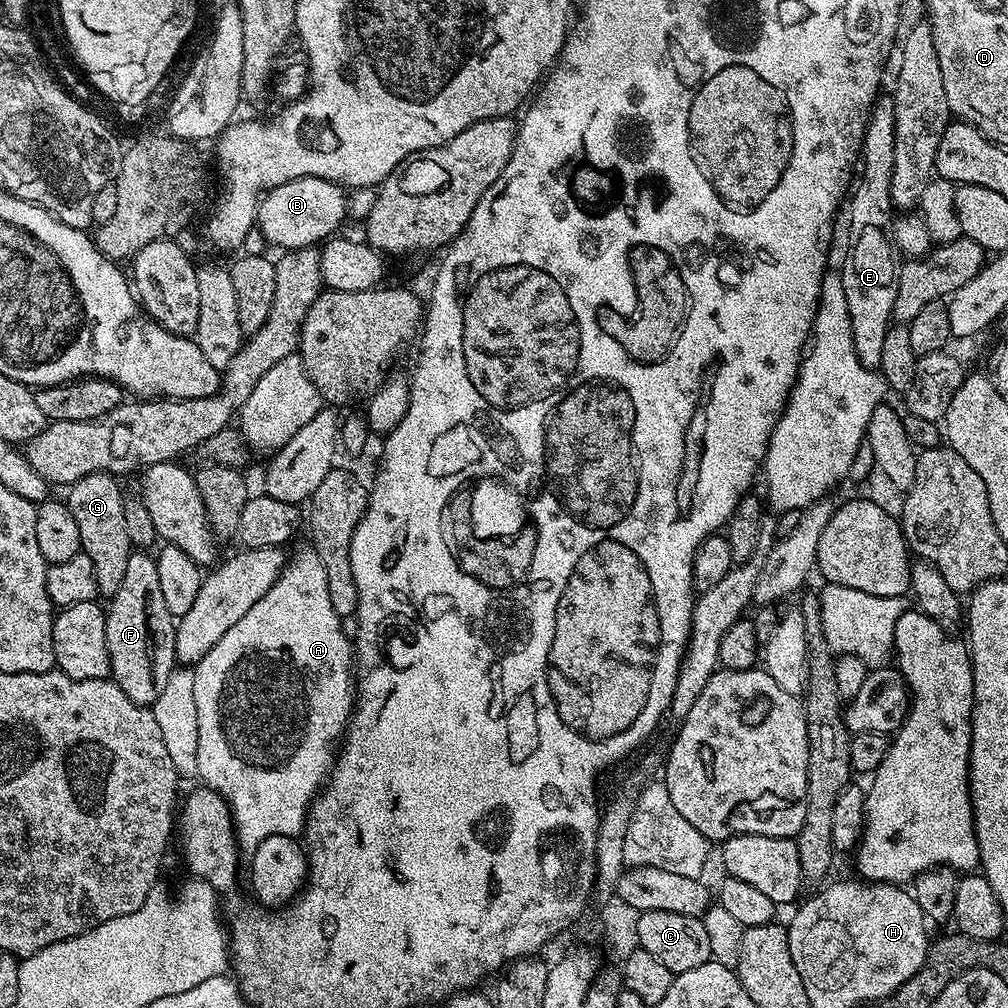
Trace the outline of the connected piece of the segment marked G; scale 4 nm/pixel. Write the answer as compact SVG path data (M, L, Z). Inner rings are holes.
M110 472L86 474L86 478L78 478L78 482L70 485L66 495L70 514L74 514L74 522L78 522L80 550L94 562L94 576L98 578L98 590L104 598L118 594L118 586L122 586L122 578L126 575L126 562L134 551L130 534L126 534L126 496L120 493L116 480L119 479Z

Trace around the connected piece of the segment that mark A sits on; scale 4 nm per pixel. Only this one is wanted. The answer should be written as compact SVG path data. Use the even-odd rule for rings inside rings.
M311 550L300 552L285 563L283 572L254 606L222 634L222 639L206 654L206 658L194 665L194 706L198 706L198 776L209 787L215 788L228 802L232 810L232 822L236 839L245 853L251 854L264 838L272 834L299 837L303 833L308 805L316 799L322 785L327 781L332 765L336 763L338 745L348 730L348 722L354 711L354 644L344 633L345 621L334 610L330 602L330 590L326 588L326 570L322 570L322 558Z

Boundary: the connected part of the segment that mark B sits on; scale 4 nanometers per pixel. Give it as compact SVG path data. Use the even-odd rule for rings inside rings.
M313 176L294 178L290 182L282 182L282 186L269 188L260 197L260 205L256 208L256 228L264 235L266 243L273 244L274 247L280 248L279 250L310 248L335 237L341 231L340 223L348 216L349 199L349 193L341 185L329 180L314 178Z

